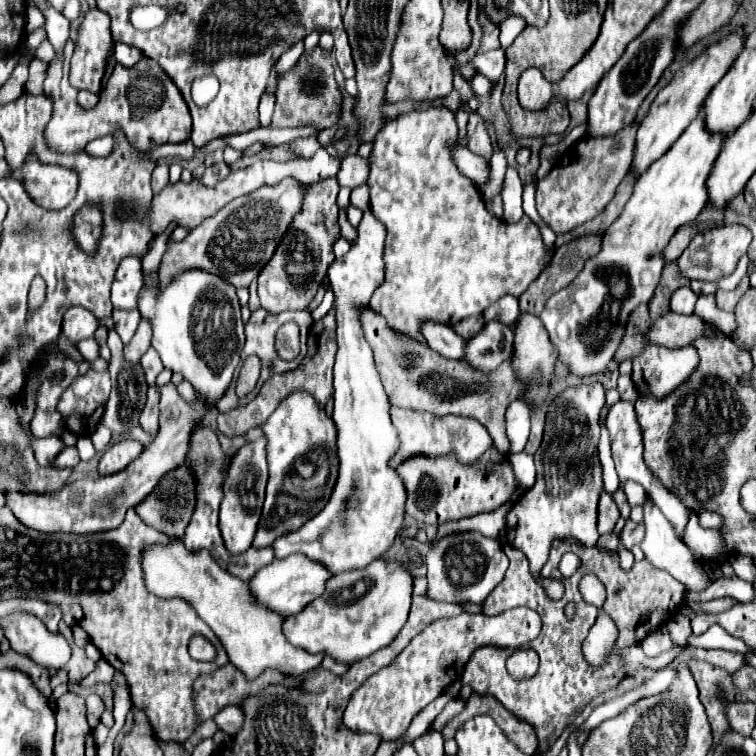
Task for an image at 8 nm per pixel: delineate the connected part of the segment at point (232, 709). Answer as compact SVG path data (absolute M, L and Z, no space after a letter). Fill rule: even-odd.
M226 706L220 714L216 714L214 720L220 730L236 734L236 730L240 730L240 724L244 724L244 710L240 710L238 706Z

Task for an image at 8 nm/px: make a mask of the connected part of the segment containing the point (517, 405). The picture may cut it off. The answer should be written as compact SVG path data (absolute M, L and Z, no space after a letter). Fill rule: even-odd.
M512 402L506 410L506 432L510 438L510 452L520 452L530 434L530 410L524 402Z

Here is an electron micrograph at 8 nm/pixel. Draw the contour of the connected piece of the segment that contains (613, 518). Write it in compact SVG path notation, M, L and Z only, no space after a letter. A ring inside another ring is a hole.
M604 492L600 496L600 504L598 504L598 532L600 534L612 532L618 518L620 518L620 510L618 510L616 502L612 500L612 496L608 492Z

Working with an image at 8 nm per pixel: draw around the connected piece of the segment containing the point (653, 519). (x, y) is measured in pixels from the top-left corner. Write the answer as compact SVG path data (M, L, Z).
M646 498L644 502L644 524L646 524L646 536L640 544L640 548L644 550L646 558L660 570L666 570L668 574L672 574L676 580L680 580L682 584L688 586L688 590L692 592L704 592L712 582L706 578L702 566L694 560L690 548L676 538L676 530L672 530L672 524L668 524L668 520L664 518L664 514L660 514L660 510L656 510L656 506L652 504L650 498Z

